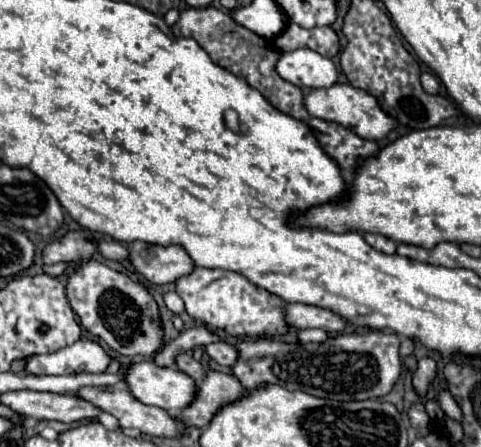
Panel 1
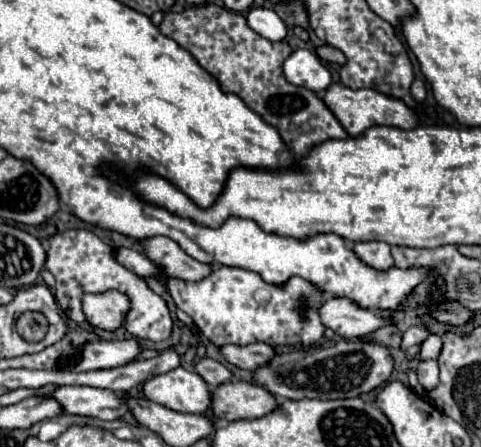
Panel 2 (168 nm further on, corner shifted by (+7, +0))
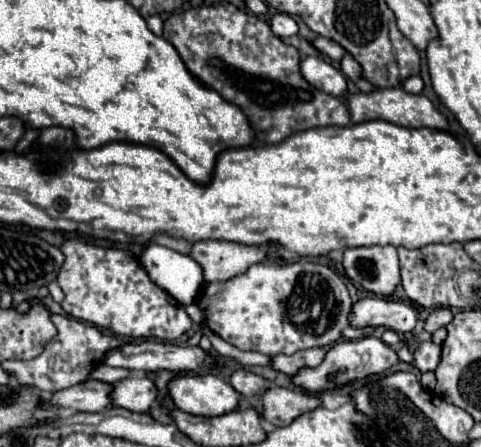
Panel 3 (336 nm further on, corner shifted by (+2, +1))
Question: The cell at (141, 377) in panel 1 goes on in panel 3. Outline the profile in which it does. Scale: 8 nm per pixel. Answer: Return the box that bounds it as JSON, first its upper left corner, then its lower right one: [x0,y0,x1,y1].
[167,374,239,416]

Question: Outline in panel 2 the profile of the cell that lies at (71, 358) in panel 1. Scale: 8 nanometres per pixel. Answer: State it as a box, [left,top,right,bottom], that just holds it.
[64,339,140,371]

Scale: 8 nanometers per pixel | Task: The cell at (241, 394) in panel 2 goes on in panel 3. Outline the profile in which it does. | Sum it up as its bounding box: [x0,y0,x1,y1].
[261,386,317,426]

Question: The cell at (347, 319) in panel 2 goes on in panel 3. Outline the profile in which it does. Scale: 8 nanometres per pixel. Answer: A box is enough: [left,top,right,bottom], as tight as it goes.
[349,298,417,332]

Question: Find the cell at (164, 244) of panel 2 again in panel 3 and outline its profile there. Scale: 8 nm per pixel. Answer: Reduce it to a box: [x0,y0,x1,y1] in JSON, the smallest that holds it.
[189,240,267,282]

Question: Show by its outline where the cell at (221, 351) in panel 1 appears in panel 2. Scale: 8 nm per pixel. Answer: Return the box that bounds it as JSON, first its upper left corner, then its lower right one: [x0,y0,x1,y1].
[220,343,276,371]

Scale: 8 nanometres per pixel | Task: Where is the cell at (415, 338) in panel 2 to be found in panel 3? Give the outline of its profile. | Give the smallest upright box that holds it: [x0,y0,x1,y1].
[425,308,453,332]

